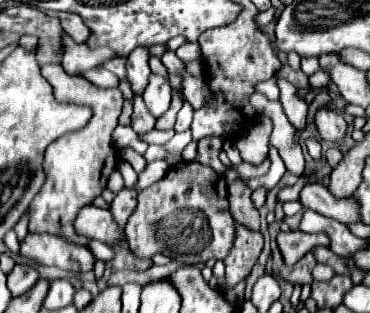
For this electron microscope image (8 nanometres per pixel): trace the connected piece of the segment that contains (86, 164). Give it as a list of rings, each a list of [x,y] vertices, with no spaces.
[[[48,64],[41,67],[41,74],[50,81],[54,89],[56,101],[70,101],[70,103],[84,103],[92,107],[92,119],[78,131],[72,131],[54,143],[48,145],[44,155],[44,171],[46,181],[40,193],[34,197],[30,205],[30,225],[28,229],[34,233],[60,233],[74,243],[86,245],[86,237],[78,237],[74,233],[72,221],[80,207],[90,205],[94,197],[98,197],[108,183],[110,173],[116,167],[116,151],[112,145],[112,131],[118,125],[118,115],[122,111],[124,97],[120,89],[100,89],[84,77],[68,75],[61,64]]]

